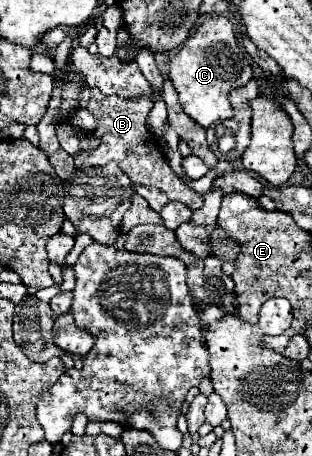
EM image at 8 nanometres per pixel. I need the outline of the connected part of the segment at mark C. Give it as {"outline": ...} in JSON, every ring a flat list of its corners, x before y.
{"outline":[[212,16,194,30,194,34,170,60,168,76,178,92,184,112,202,128,208,128,218,120,232,118,228,92,236,86,244,86,252,78,252,62,244,48,240,48,232,22,226,16]]}

